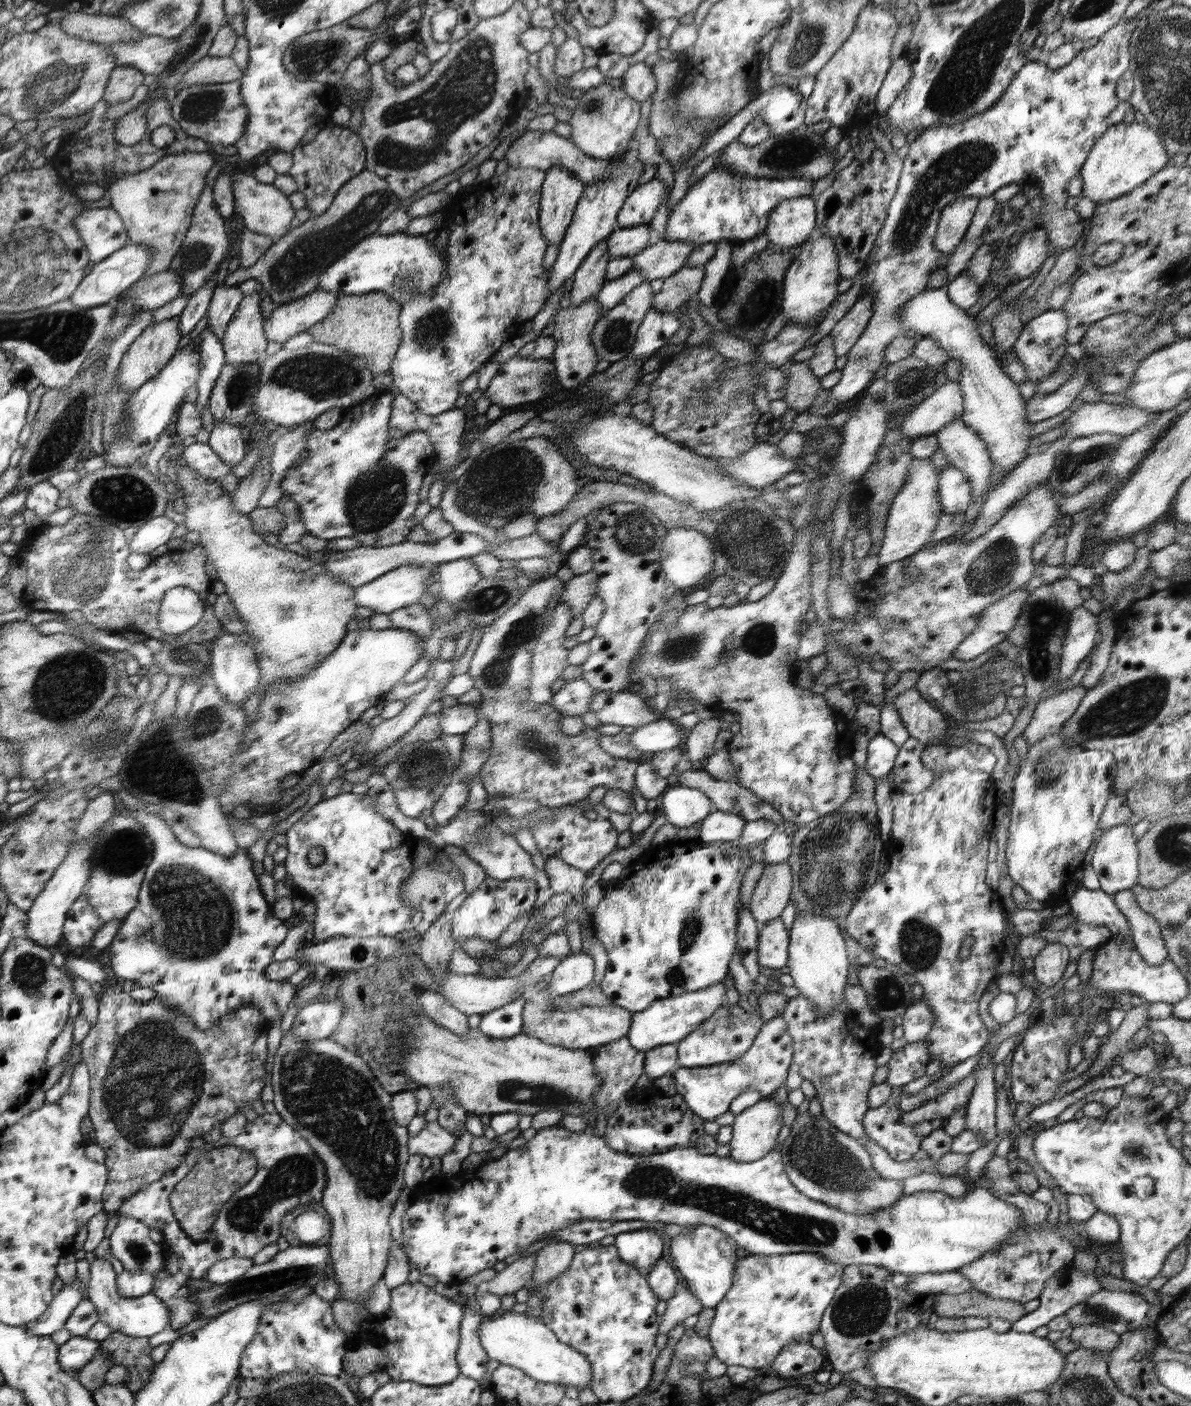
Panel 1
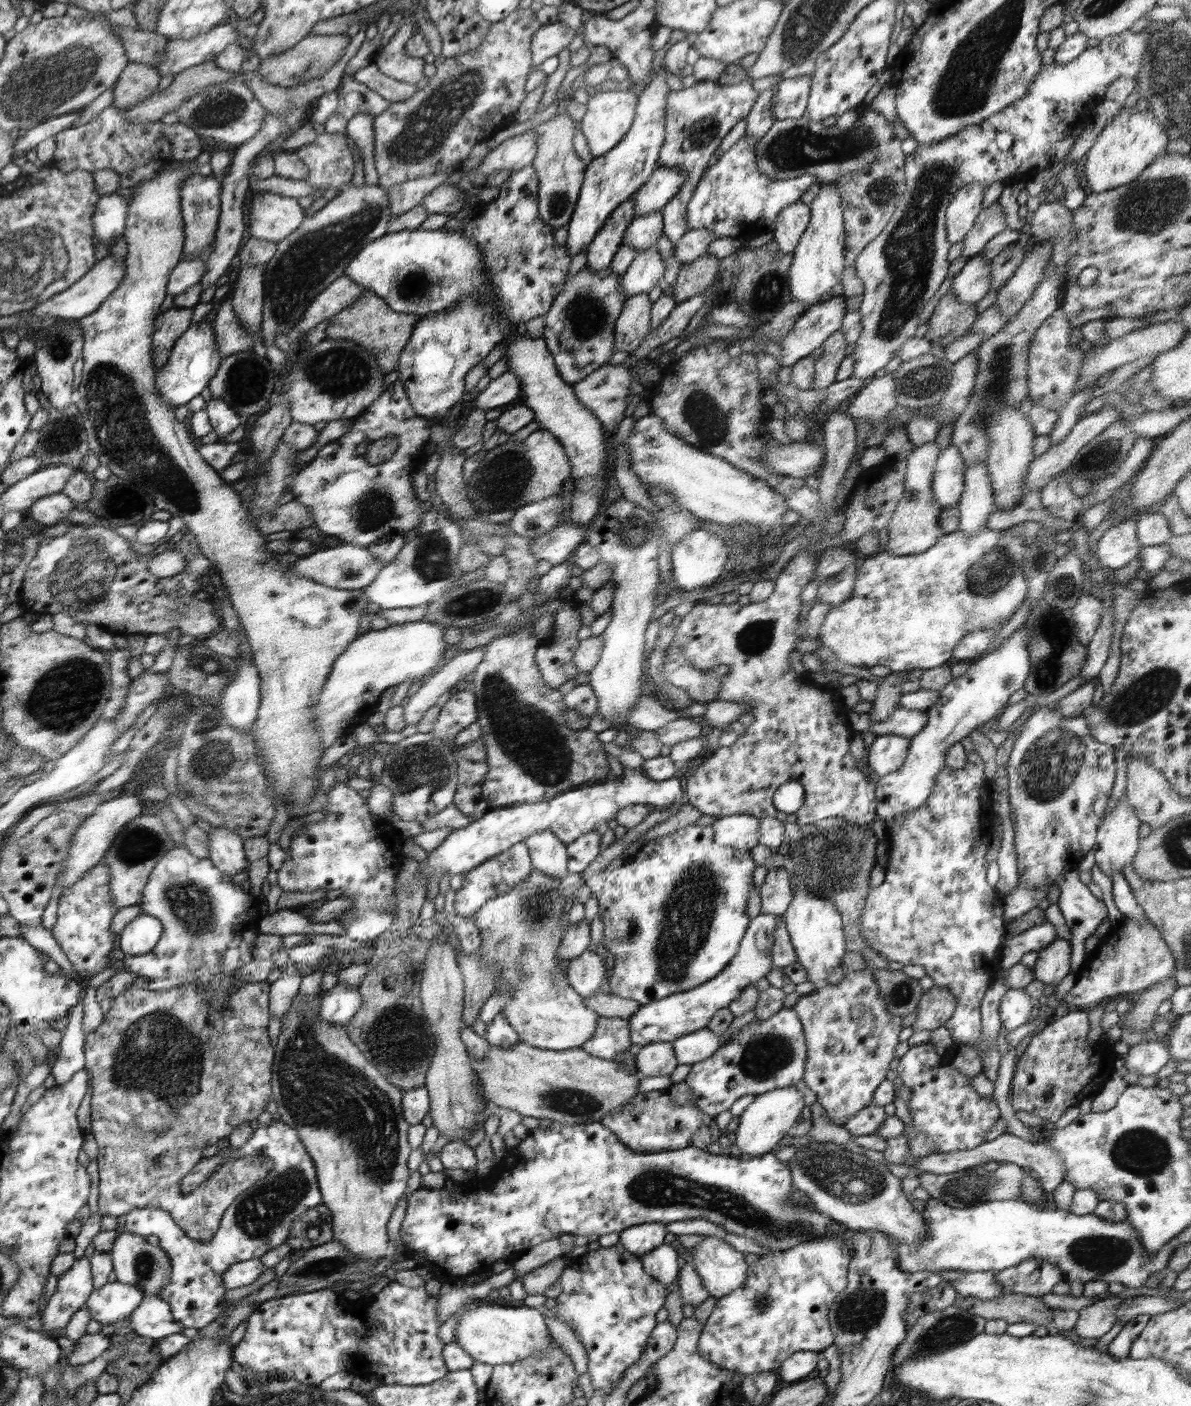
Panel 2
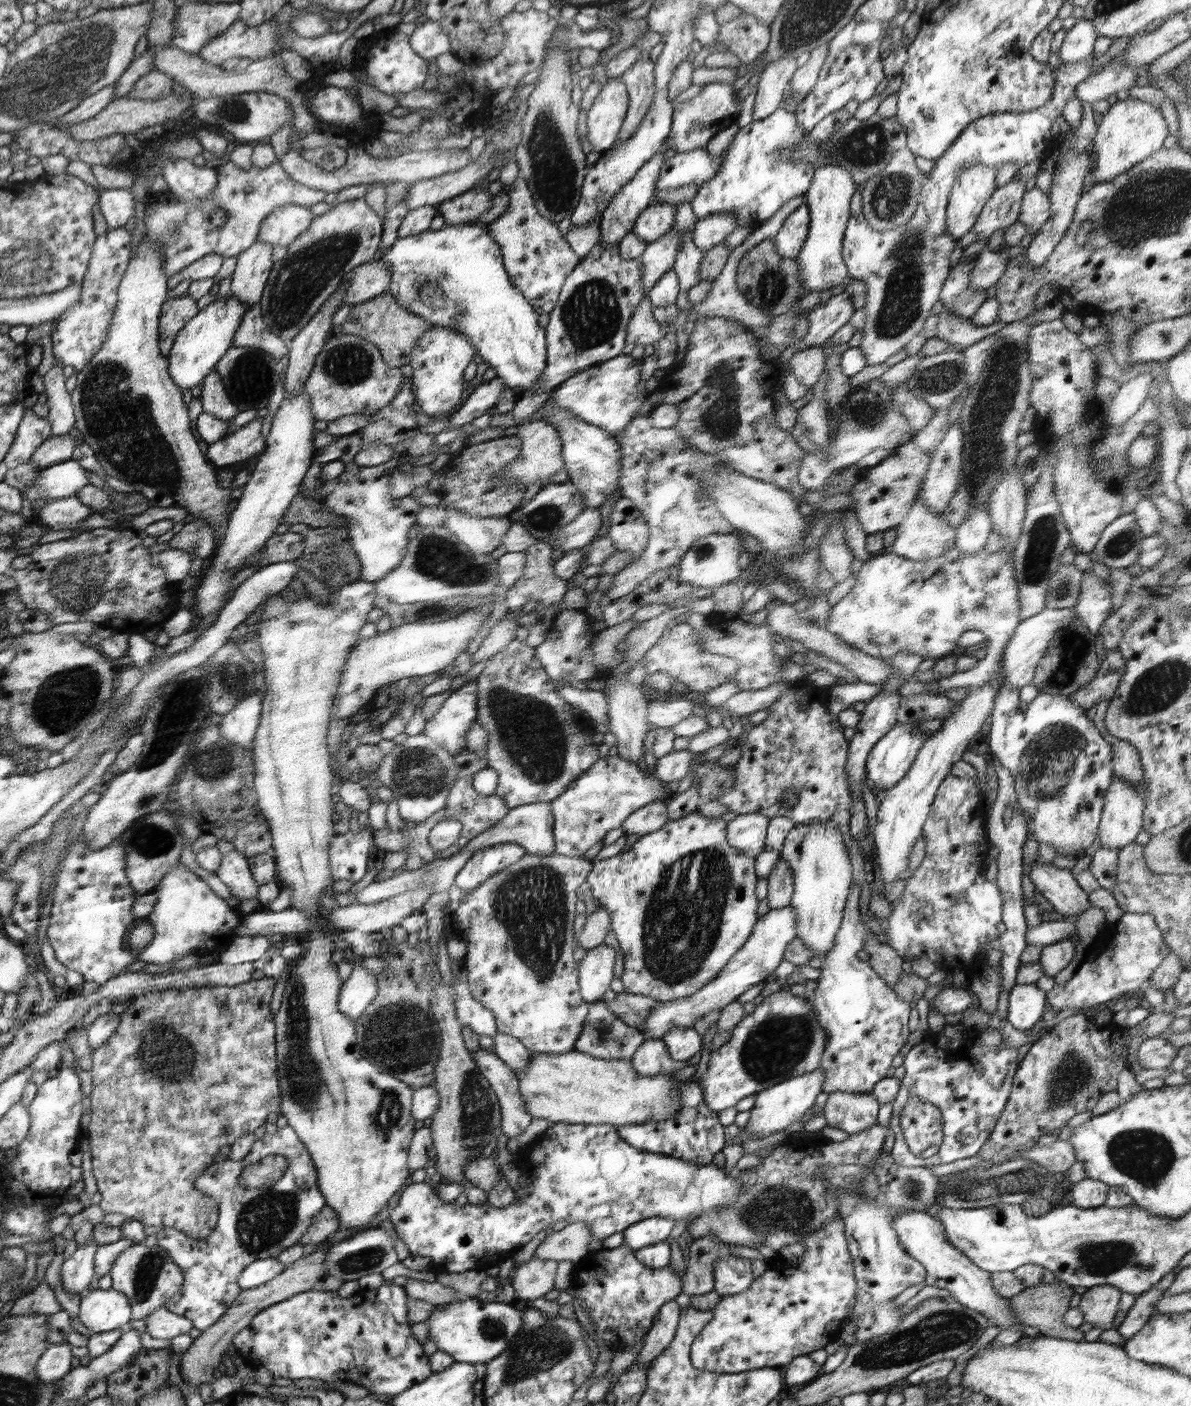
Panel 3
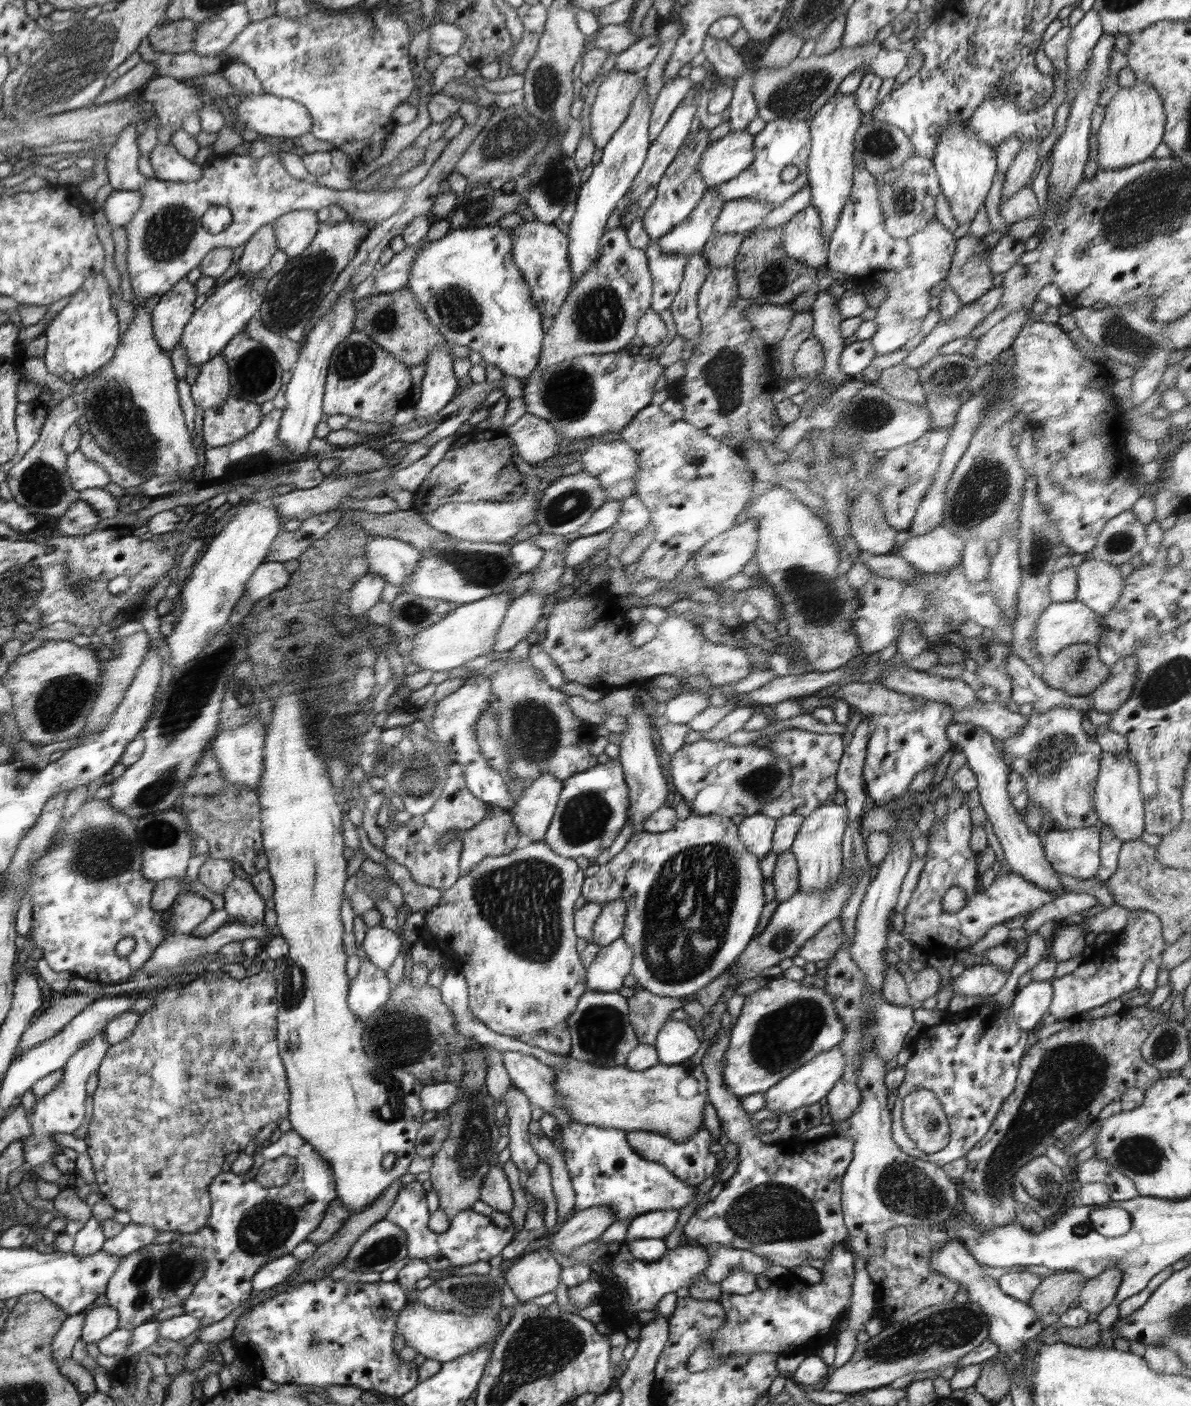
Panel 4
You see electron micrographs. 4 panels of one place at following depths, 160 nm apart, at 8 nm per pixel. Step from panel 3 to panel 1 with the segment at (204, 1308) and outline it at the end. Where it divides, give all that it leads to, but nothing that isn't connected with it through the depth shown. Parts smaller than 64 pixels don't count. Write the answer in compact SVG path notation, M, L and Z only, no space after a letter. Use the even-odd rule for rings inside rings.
M277 1112L258 1115L255 1120L246 1123L245 1131L236 1138L222 1138L220 1146L249 1151L256 1157L257 1171L248 1184L239 1188L223 1204L219 1217L213 1224L213 1232L205 1243L196 1243L195 1239L188 1236L175 1218L169 1199L174 1185L186 1178L200 1156L204 1155L204 1148L192 1149L192 1153L184 1155L185 1158L175 1170L166 1172L160 1180L140 1189L116 1211L119 1216L137 1218L148 1228L162 1233L161 1245L166 1254L166 1266L162 1272L155 1274L151 1293L169 1306L169 1326L174 1330L190 1324L197 1314L199 1304L194 1299L188 1299L194 1289L188 1285L188 1280L205 1278L215 1262L232 1257L252 1258L268 1245L275 1244L282 1234L285 1214L300 1205L320 1203L327 1184L323 1161L316 1156L307 1139Z

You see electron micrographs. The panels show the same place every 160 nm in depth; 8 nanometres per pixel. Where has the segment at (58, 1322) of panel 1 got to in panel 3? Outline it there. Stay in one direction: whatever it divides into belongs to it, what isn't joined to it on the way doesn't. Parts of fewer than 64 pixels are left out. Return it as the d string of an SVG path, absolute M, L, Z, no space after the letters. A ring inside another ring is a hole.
M92 1238L79 1244L76 1251L61 1264L63 1287L72 1294L82 1295L96 1278L95 1254L99 1244Z

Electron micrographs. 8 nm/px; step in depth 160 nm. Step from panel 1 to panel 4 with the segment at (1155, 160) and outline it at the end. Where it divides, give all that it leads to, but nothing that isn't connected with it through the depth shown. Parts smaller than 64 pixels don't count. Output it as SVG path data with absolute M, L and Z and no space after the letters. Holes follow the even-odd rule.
M1137 80L1135 86L1120 87L1105 108L1096 140L1099 168L1121 169L1152 157L1158 144L1163 141L1166 122L1163 102L1156 87Z

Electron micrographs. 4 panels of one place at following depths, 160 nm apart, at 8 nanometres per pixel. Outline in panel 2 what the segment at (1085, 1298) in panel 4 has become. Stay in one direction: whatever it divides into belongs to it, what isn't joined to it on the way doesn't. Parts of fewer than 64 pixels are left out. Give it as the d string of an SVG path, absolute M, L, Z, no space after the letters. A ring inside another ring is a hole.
M1106 1295L1079 1311L1078 1322L1074 1325L1076 1334L1081 1338L1104 1336L1117 1321L1115 1312L1124 1297Z

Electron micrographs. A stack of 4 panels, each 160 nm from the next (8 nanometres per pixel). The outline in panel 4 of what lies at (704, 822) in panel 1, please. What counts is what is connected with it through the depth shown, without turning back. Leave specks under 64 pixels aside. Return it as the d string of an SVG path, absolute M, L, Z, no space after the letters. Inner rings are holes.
M762 813L744 817L738 825L738 834L745 847L754 855L763 857L771 851L776 819Z

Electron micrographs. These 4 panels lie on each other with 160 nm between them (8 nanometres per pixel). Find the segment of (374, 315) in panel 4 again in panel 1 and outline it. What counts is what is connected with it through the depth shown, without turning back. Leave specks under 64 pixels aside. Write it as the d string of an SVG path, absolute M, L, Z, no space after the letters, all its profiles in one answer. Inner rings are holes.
M382 292L362 295L340 294L333 311L309 328L314 342L337 346L340 350L350 351L367 362L374 374L387 374L399 352L403 332L398 326L401 305Z

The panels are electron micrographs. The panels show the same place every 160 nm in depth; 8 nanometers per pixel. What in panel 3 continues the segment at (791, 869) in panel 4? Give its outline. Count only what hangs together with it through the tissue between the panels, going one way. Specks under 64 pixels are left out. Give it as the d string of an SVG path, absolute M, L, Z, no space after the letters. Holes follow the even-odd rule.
M780 857L776 867L765 880L768 881L768 896L765 899L768 902L768 908L778 910L789 906L792 901L794 885L792 870L784 858Z

